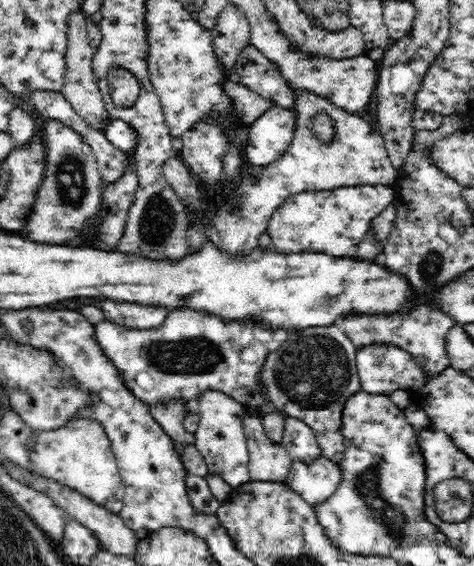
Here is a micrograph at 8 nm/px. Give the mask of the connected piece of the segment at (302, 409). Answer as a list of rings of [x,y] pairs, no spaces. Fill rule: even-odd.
[[[340,324],[309,327],[289,333],[283,346],[269,354],[264,367],[261,367],[261,384],[266,399],[275,406],[274,412],[296,417],[309,425],[315,433],[322,456],[337,465],[345,457],[342,435],[345,403],[362,391],[357,374],[358,349]]]

